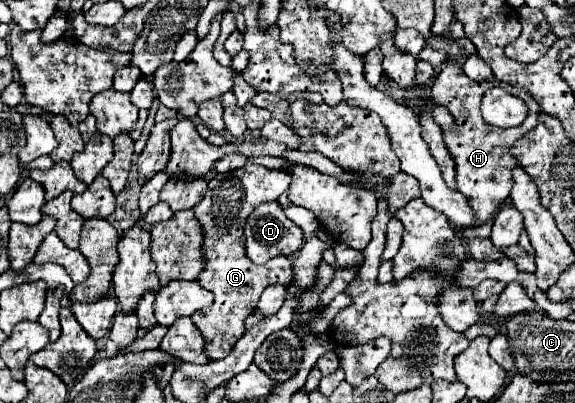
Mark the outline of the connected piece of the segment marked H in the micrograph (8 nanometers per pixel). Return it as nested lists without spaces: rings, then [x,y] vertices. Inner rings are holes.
[[[445,62],[441,66],[441,72],[437,74],[435,84],[431,86],[431,98],[437,104],[447,106],[449,112],[453,114],[455,122],[457,122],[457,130],[451,130],[451,132],[443,134],[445,144],[447,144],[447,148],[449,148],[453,160],[455,160],[457,190],[461,194],[465,194],[469,206],[473,208],[475,220],[479,224],[485,224],[487,220],[493,218],[493,214],[499,210],[499,206],[507,200],[507,196],[511,192],[511,186],[513,186],[511,168],[517,162],[515,162],[513,154],[509,154],[509,148],[513,146],[515,140],[519,140],[525,132],[529,132],[535,126],[541,108],[529,94],[523,94],[523,92],[515,90],[513,86],[509,86],[505,82],[491,80],[491,82],[471,82],[469,84],[469,78],[461,70],[461,66],[455,64],[455,62]],[[493,86],[499,86],[499,88],[511,92],[511,94],[517,94],[517,96],[527,96],[529,116],[527,116],[527,120],[521,126],[497,128],[497,126],[485,124],[485,120],[481,116],[481,108],[479,108],[481,106],[481,96],[483,96],[483,92],[487,92]]]

